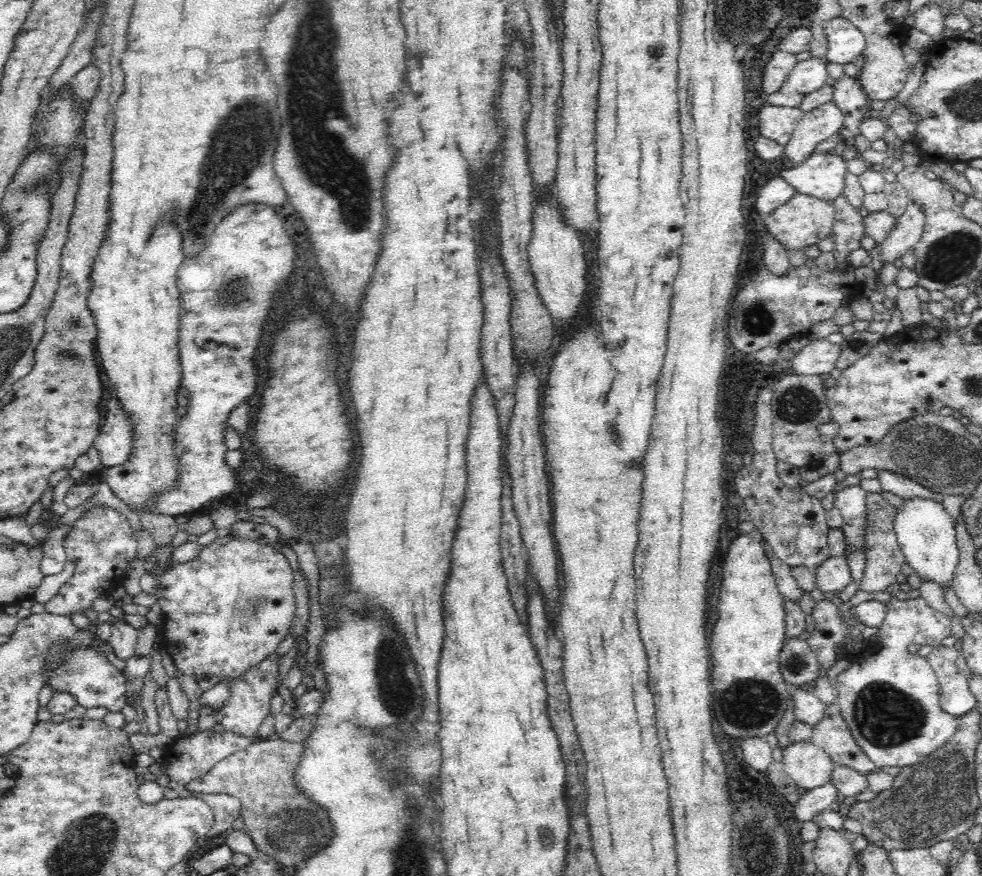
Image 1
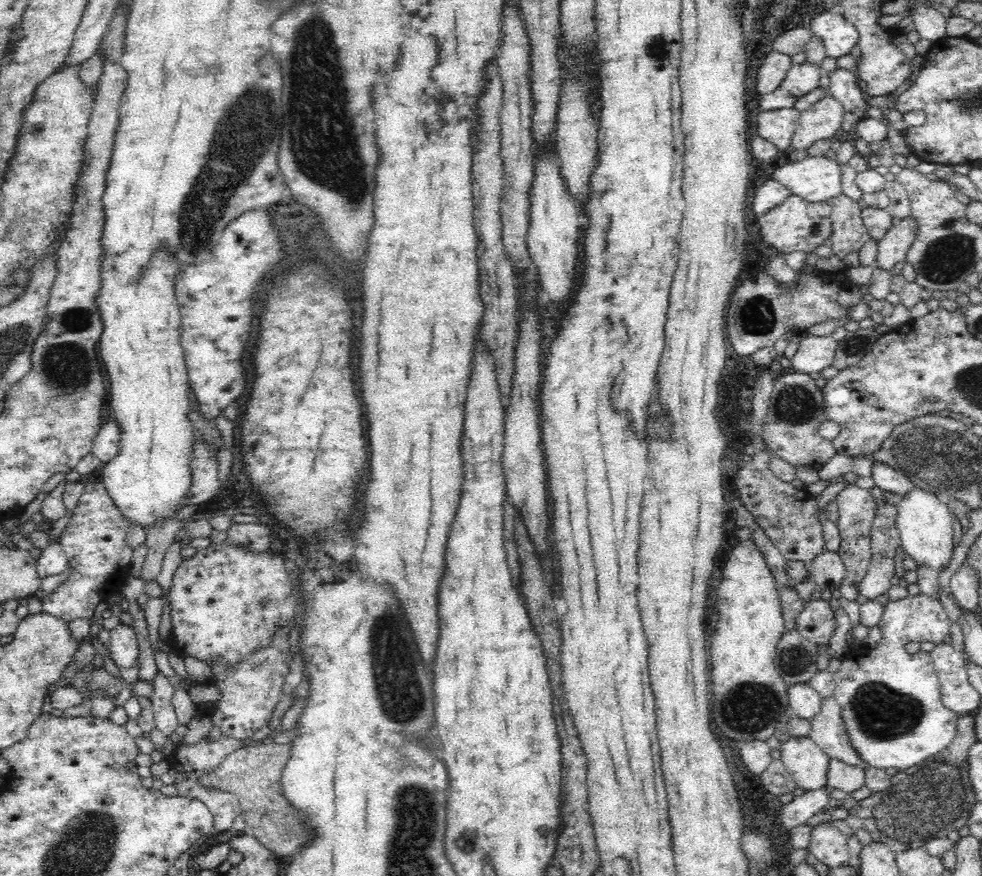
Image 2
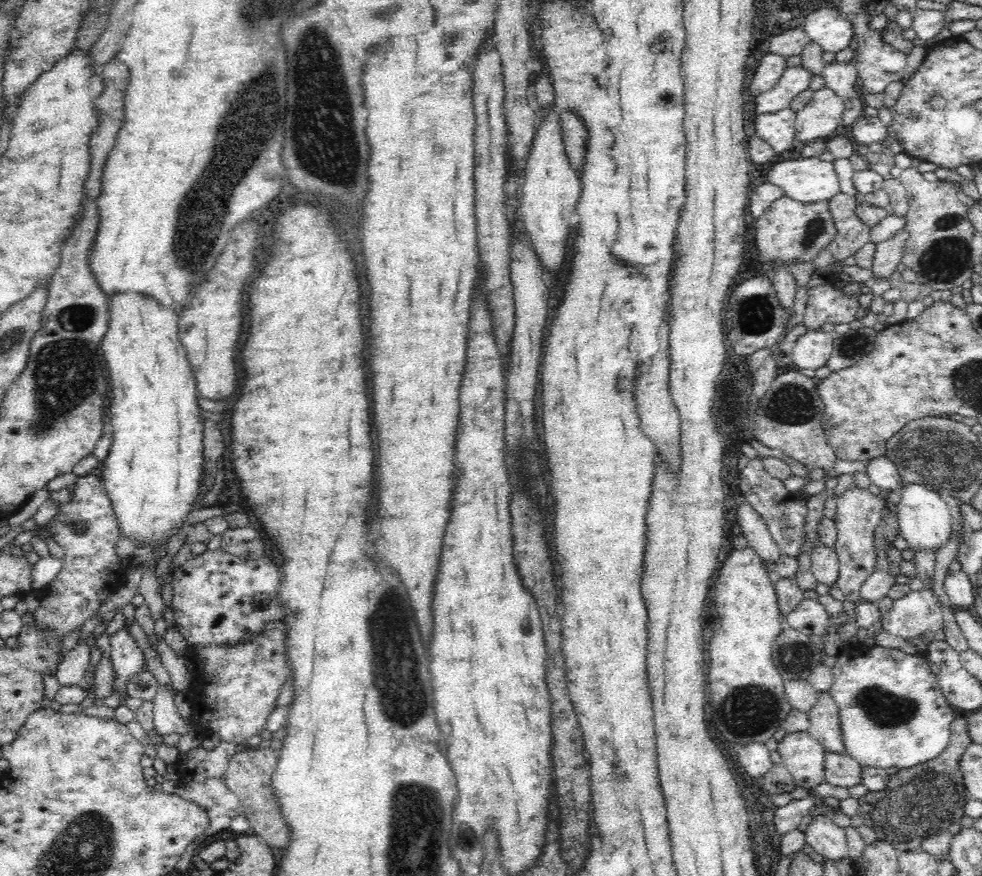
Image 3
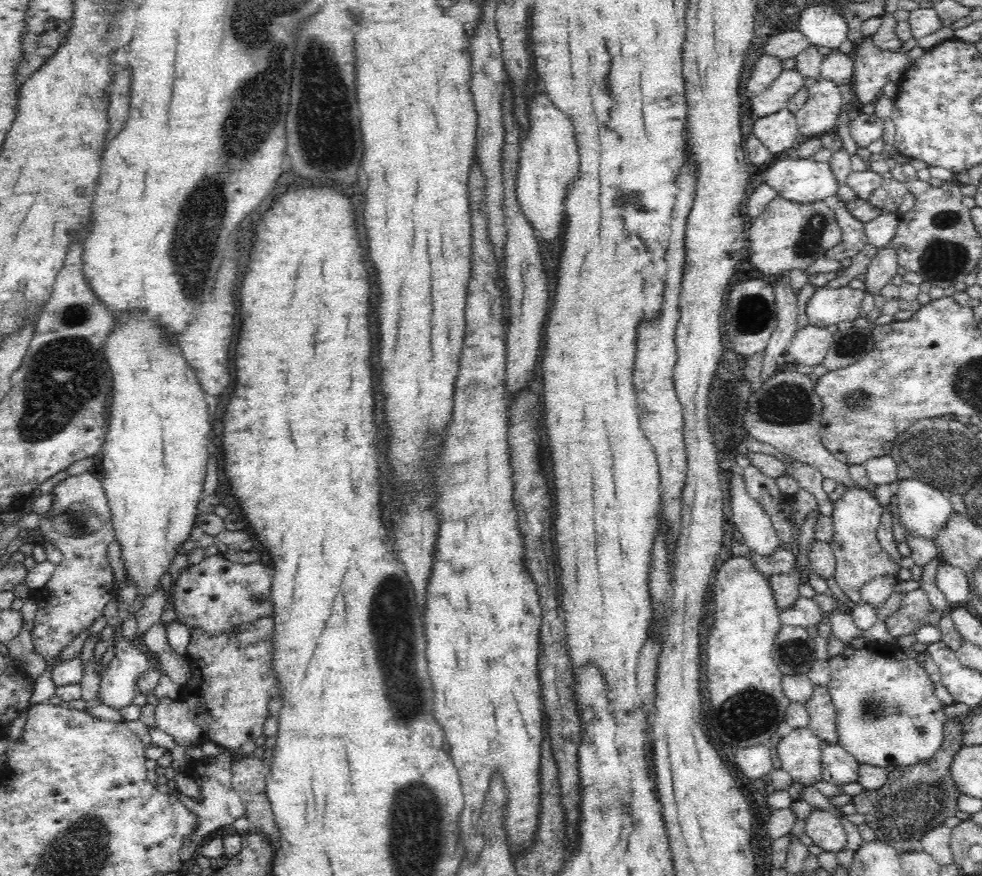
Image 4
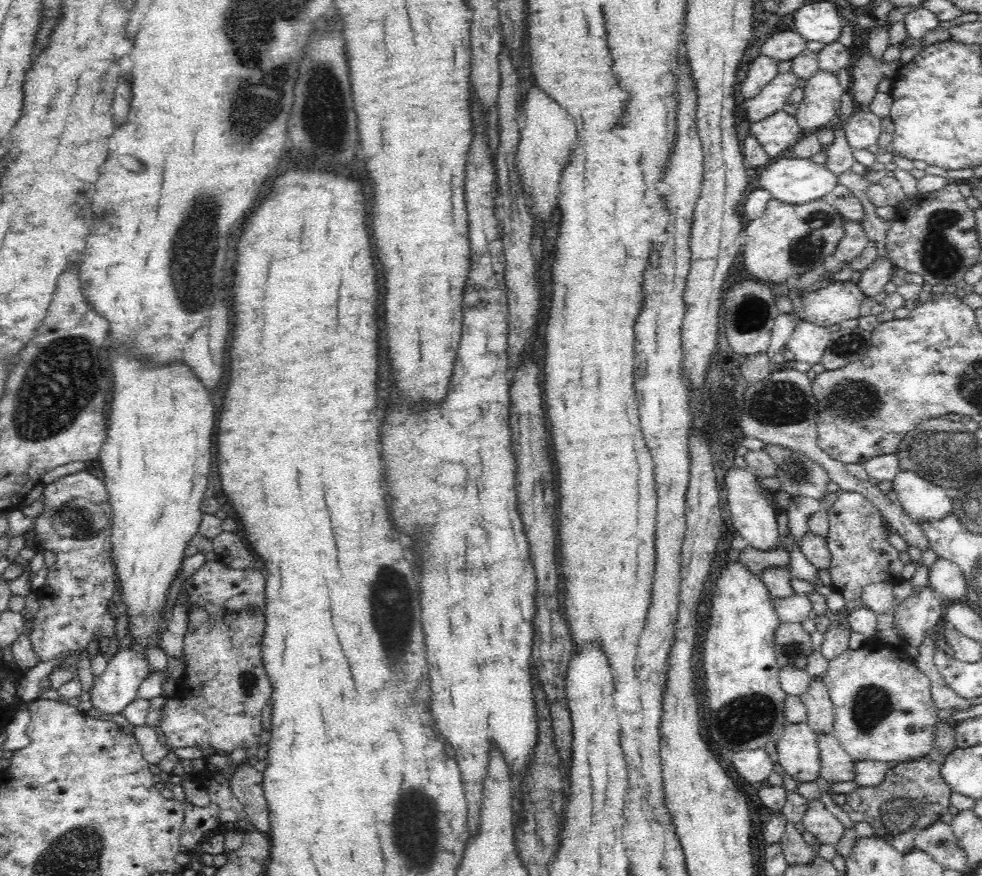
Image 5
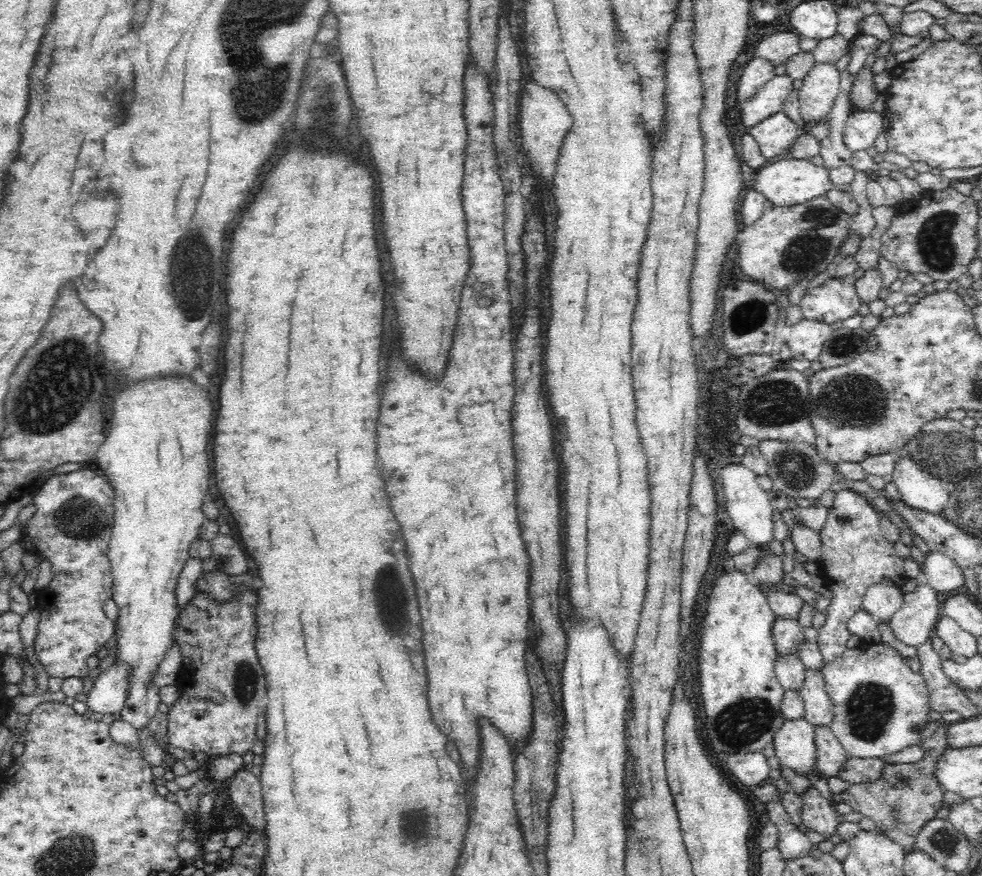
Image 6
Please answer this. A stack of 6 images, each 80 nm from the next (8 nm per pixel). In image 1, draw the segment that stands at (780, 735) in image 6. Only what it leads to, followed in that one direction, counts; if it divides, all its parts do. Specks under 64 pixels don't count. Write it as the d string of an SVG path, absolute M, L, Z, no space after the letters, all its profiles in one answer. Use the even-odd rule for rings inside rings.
M812 741L790 743L783 748L783 767L788 776L807 791L831 782L835 762Z

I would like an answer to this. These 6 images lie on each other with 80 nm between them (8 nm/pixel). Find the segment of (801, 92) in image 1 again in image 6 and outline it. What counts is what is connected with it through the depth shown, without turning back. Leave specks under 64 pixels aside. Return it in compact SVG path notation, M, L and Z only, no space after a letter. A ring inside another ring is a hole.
M786 74L775 75L753 98L741 102L739 112L744 128L750 132L756 124L780 112L794 90L793 82Z

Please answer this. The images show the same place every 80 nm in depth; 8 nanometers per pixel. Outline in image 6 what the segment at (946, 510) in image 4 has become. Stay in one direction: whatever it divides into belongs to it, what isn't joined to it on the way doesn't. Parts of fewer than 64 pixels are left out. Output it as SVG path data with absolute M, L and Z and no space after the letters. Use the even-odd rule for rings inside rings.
M898 452L895 469L889 479L896 484L900 498L909 508L942 514L949 499L944 482L920 469L908 452Z

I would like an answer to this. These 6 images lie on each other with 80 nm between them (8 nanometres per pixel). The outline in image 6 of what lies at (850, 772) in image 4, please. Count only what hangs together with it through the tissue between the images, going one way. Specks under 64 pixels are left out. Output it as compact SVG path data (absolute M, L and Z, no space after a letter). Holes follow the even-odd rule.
M815 726L815 745L817 750L815 767L821 776L832 777L843 773L842 768L846 764L848 754L830 726Z

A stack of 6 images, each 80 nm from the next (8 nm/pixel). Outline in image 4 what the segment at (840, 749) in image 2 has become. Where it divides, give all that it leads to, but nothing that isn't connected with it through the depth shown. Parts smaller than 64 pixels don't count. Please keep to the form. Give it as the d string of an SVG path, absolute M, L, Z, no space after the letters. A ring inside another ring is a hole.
M813 686L812 696L805 702L809 712L807 727L828 744L837 742L836 707L827 686Z

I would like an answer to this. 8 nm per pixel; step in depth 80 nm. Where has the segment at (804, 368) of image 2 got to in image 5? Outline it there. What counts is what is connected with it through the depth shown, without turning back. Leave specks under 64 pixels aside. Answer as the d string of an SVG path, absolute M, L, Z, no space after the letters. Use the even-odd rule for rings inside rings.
M800 320L786 345L794 353L794 360L813 365L821 362L830 340L828 327Z

